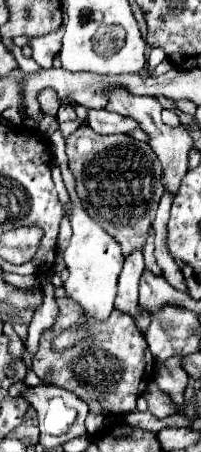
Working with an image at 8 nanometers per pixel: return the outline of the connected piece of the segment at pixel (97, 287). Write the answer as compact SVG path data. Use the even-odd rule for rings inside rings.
M57 130L49 140L53 144L53 154L55 154L55 160L57 160L59 168L61 168L61 174L63 174L63 184L65 184L65 188L69 192L69 198L71 198L71 214L69 214L69 220L71 220L73 236L71 236L67 248L63 250L63 260L65 260L65 266L69 270L69 278L65 282L65 290L67 290L67 296L73 298L75 302L79 302L85 308L85 312L91 314L93 320L103 322L111 314L111 310L114 309L115 294L117 294L117 279L121 272L121 266L123 266L123 254L121 254L121 248L115 242L115 238L111 238L83 210L83 202L81 202L81 198L77 196L77 190L75 190L73 172L67 166L65 142L63 142L61 132Z

